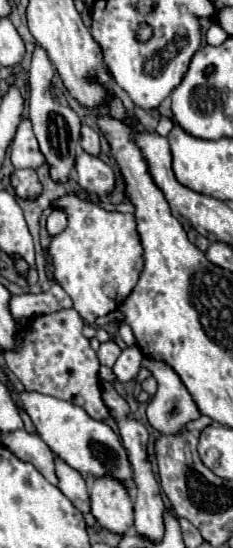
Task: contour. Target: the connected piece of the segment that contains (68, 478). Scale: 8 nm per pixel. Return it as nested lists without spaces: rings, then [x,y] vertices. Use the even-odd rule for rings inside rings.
[[[55,455],[55,473],[59,479],[57,483],[59,491],[63,491],[63,495],[67,495],[67,499],[71,499],[71,503],[83,513],[83,519],[89,527],[97,527],[95,517],[91,515],[87,479],[83,479],[83,475],[79,475],[79,471],[75,471],[73,467],[67,467],[67,463],[63,463],[63,459],[59,459],[57,455]]]

